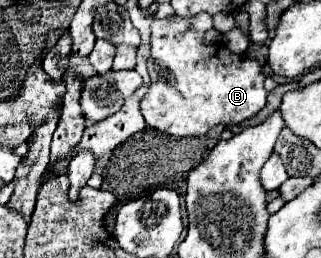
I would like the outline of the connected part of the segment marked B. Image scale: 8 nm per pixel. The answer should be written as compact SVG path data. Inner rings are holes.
M173 16L173 18L169 18L169 20L155 20L155 22L153 22L153 26L151 26L151 56L149 56L149 60L147 60L147 68L149 68L149 76L151 76L151 86L149 86L147 94L145 94L143 100L141 100L141 114L143 114L145 124L147 124L149 128L155 128L155 130L165 132L165 134L169 134L169 136L177 136L177 138L183 138L183 136L203 136L203 134L207 134L207 132L209 132L213 126L217 126L217 124L225 124L225 126L241 124L241 122L253 118L253 116L265 106L267 90L263 88L265 76L261 74L259 64L257 64L255 60L247 58L247 56L233 54L233 52L231 52L225 44L221 44L221 42L207 46L207 44L203 42L203 34L189 30L189 20L187 20L187 18Z

